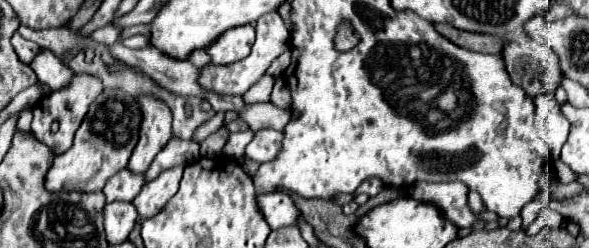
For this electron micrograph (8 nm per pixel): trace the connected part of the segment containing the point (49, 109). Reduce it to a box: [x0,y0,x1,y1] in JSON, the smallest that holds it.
[32,73,102,155]

